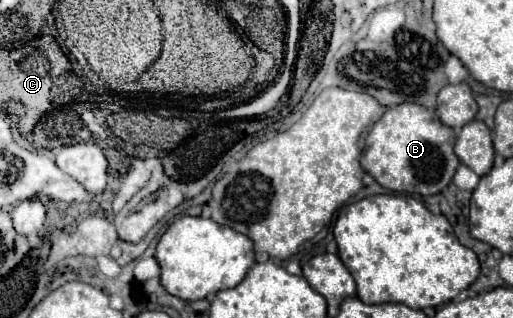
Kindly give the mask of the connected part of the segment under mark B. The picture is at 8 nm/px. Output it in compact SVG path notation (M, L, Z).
M397 104L387 108L381 120L371 128L361 166L387 190L419 196L439 194L453 178L461 164L453 152L455 132L439 122L437 114L421 104Z

